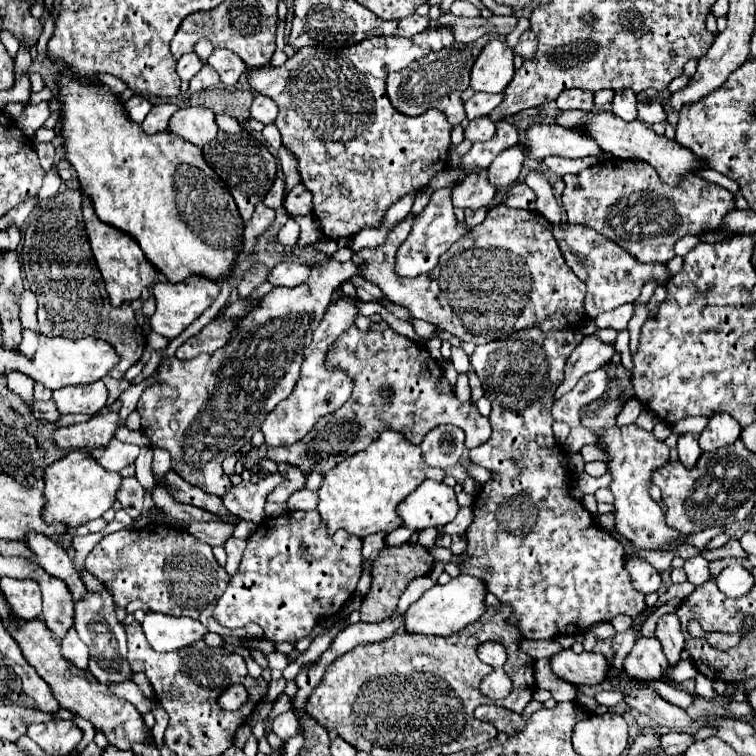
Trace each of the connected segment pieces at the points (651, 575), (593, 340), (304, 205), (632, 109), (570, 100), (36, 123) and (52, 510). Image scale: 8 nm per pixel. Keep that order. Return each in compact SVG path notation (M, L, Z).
M626 558L624 560L624 568L628 570L630 574L630 580L632 580L632 586L642 592L642 594L652 594L660 588L662 584L662 578L660 574L646 562L646 560L640 560L640 558Z
M584 336L566 362L566 378L560 384L560 390L556 390L556 398L570 392L584 374L604 366L614 352L614 346L602 342L598 336Z
M296 184L284 198L284 208L290 212L290 214L312 214L312 196L310 192L302 186L302 184Z
M628 88L624 90L616 90L614 92L614 100L612 100L612 110L610 110L614 116L630 122L638 116L636 112L636 94Z
M564 90L558 96L556 106L560 110L584 110L584 112L590 112L592 110L592 92L588 92L588 90Z
M40 102L40 104L36 104L36 106L28 104L28 106L22 110L22 114L18 116L16 126L20 126L20 130L22 130L26 136L32 136L32 134L48 120L48 116L50 116L50 106L48 106L48 102Z
M72 450L46 468L44 484L44 496L48 502L44 506L42 518L48 524L62 522L68 528L78 528L94 518L100 518L106 510L112 508L116 500L116 490L122 484L122 476L118 472L108 472L106 468L102 468L90 454Z

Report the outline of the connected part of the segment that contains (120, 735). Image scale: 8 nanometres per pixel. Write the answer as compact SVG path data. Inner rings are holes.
M14 614L8 620L2 620L4 628L10 632L10 636L20 646L26 662L38 672L38 676L52 688L56 700L60 702L60 708L66 708L84 720L92 722L96 730L104 732L108 742L118 746L120 750L130 750L134 742L150 740L150 730L144 726L142 714L122 698L116 698L106 686L96 682L92 678L90 670L76 670L74 666L68 666L68 660L60 654L60 644L54 640L52 632L46 628L46 624L40 618L34 620L20 620Z

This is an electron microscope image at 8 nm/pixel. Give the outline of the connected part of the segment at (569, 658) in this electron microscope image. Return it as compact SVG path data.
M570 648L554 654L550 658L550 666L554 674L574 686L598 686L606 680L610 664L604 654L596 652L572 652Z

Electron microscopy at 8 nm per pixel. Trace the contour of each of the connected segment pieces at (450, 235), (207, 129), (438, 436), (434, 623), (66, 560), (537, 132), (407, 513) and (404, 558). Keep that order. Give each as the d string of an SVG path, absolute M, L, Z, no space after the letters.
M450 184L442 190L434 190L428 206L424 208L424 212L414 220L412 230L408 234L408 238L400 244L398 252L396 252L396 274L406 276L406 278L416 278L420 274L426 274L428 270L432 270L438 264L438 258L456 242L460 240L468 228L466 222L458 222L454 216L454 206L450 202L450 192L456 184Z
M180 108L172 114L168 122L168 132L184 138L186 142L202 148L212 138L216 138L218 126L214 122L214 112L208 108Z
M436 426L424 436L420 448L428 466L442 470L452 468L464 452L464 430L456 426Z
M456 576L448 584L434 584L426 590L404 614L404 624L408 634L422 634L422 636L452 636L466 628L468 624L476 622L480 614L484 614L484 584L472 576Z
M32 534L32 536L28 536L28 548L36 552L36 556L40 558L42 568L48 574L66 582L74 600L80 598L80 594L84 594L86 586L82 584L70 556L66 554L66 550L62 546L54 544L50 538L44 538L42 534Z
M534 124L526 130L526 154L532 158L598 156L602 150L584 128L564 128L560 124Z
M422 482L400 506L396 514L402 520L402 526L412 530L424 530L430 526L444 526L452 522L460 506L456 494L444 482Z
M402 544L402 546L390 546L390 548L384 548L378 558L374 560L374 568L372 568L372 588L370 592L366 594L366 598L362 600L362 606L360 606L360 620L362 622L382 622L386 620L394 610L396 610L396 604L398 604L398 598L400 594L406 590L406 586L414 580L414 578L420 578L420 576L426 576L434 566L434 558L432 554L422 548L420 544Z

